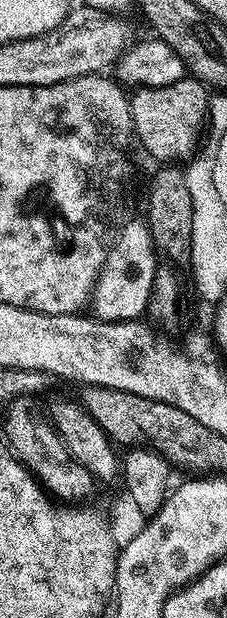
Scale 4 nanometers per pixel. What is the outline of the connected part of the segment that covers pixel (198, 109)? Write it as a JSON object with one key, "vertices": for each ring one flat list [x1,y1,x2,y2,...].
{"vertices":[[185,79,157,89,137,88,130,100,135,140,154,160,160,161,156,163,184,163,197,156,210,121,209,86]]}

